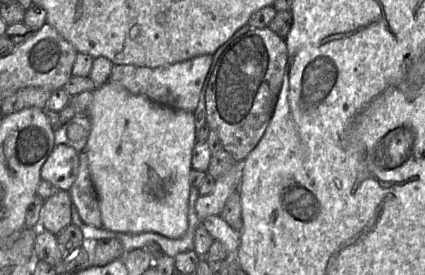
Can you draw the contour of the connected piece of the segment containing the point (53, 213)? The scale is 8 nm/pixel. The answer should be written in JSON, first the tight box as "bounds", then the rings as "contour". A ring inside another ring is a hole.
{"bounds":[40,190,72,235],"contour":[[[58,190],[45,199],[40,212],[40,228],[58,235],[65,227],[72,224],[72,198],[69,191]]]}

